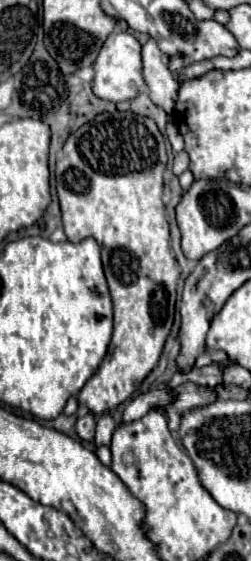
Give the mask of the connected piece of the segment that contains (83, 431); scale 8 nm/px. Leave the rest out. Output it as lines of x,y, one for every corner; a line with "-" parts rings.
88,413
76,421
76,433
84,441
94,441
94,429
96,429
96,417
92,413

